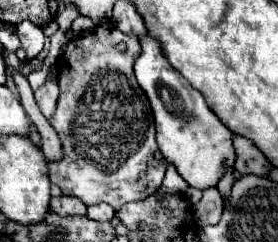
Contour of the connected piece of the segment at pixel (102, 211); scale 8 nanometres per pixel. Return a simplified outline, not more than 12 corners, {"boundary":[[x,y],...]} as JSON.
{"boundary":[[107,203],[87,209],[93,221],[111,221],[115,211]]}

